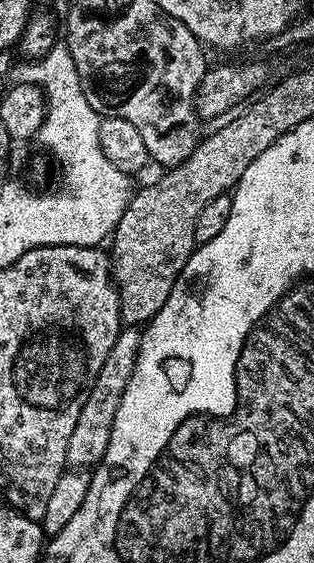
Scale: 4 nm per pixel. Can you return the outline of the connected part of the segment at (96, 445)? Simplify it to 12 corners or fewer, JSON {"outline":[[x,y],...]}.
{"outline":[[119,331],[68,441],[69,466],[104,457],[143,332]]}

